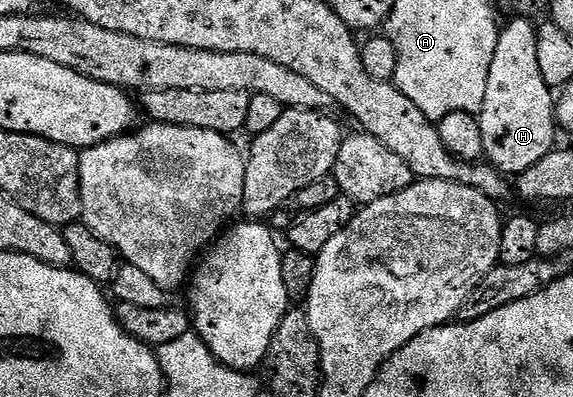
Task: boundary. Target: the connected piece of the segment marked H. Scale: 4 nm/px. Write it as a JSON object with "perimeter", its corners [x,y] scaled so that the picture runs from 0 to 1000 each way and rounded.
{"perimeter":[[[895,45],[874,63],[866,106],[866,136],[859,136],[859,166],[852,176],[852,217],[845,227],[845,267],[832,285],[838,338],[845,348],[845,393],[878,438],[902,438],[935,418],[949,388],[967,380],[970,355],[970,242],[949,207],[935,149],[939,76],[925,45]]]}

